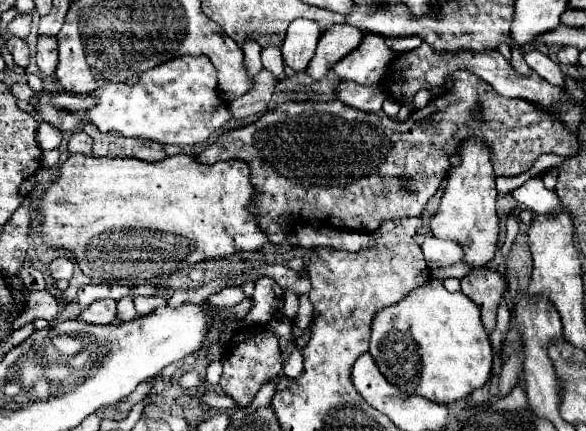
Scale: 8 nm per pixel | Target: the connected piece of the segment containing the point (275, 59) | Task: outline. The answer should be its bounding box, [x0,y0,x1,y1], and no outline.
[261,46,284,82]

